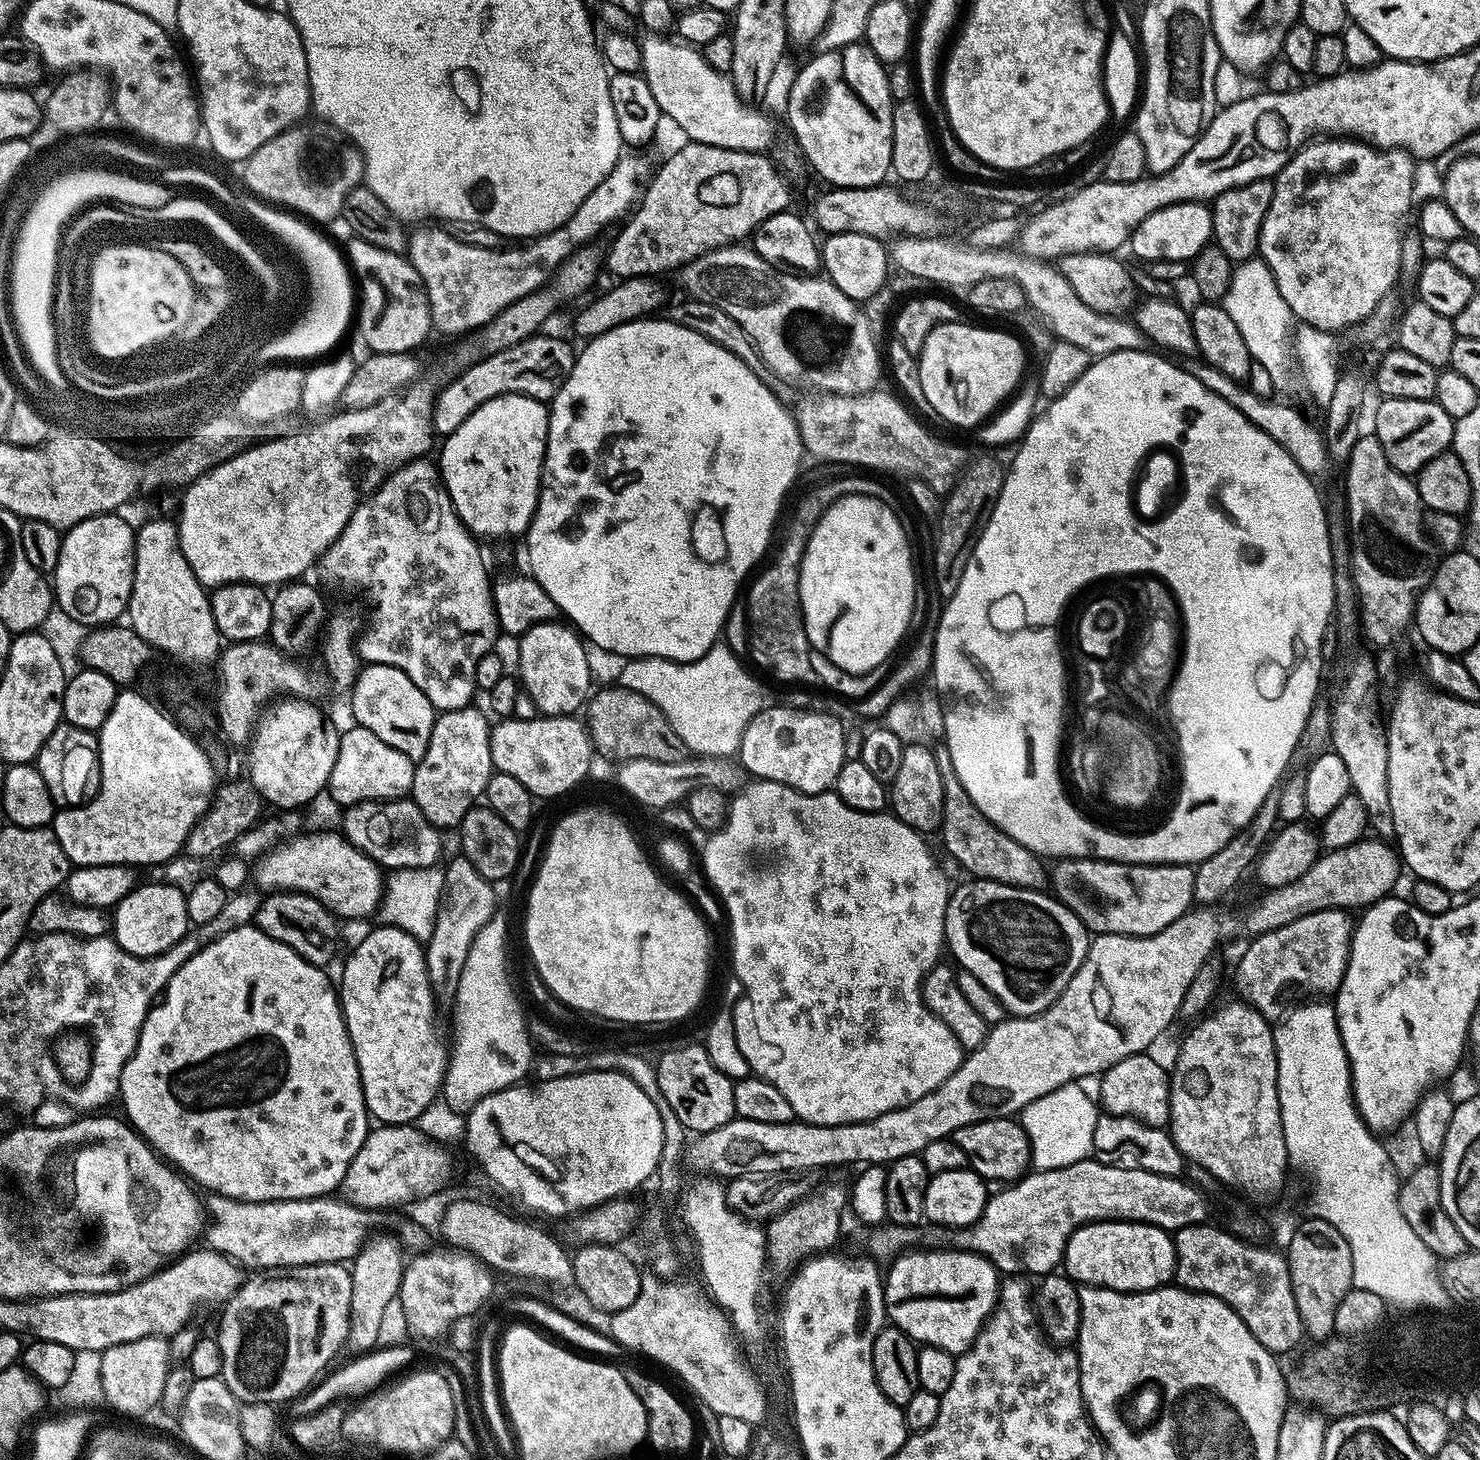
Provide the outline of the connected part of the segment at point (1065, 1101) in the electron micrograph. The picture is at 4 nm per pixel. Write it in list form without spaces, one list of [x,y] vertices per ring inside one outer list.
[[[1073,1082],[1050,1094],[1042,1094],[1042,1098],[1030,1102],[1030,1106],[1026,1106],[1024,1111],[1019,1113],[1018,1122],[1028,1136],[1030,1164],[1033,1169],[1065,1168],[1092,1156],[1098,1104],[1093,1097],[1093,1101],[1088,1097],[1086,1089],[1080,1087],[1084,1086]]]

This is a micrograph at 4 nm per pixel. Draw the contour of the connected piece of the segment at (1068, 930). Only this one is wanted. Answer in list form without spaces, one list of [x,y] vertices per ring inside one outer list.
[[[972,878],[967,882],[969,884],[961,888],[951,889],[946,906],[944,943],[947,951],[952,951],[951,959],[963,971],[974,974],[978,982],[994,990],[996,997],[1013,1017],[1040,1015],[1060,997],[1070,978],[1074,978],[1078,966],[1082,966],[1090,945],[1088,929],[1065,904],[1047,891],[1015,888],[993,880]]]

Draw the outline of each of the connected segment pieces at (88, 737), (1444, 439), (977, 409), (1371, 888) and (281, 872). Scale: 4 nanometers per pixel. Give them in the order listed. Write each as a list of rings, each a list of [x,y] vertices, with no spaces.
[[[61,722],[46,738],[42,750],[34,761],[37,770],[46,781],[52,801],[60,808],[78,808],[89,804],[100,789],[100,741],[97,733],[87,732],[78,726]]]
[[[1384,398],[1379,401],[1381,404],[1376,408],[1376,428],[1374,435],[1382,446],[1390,466],[1397,468],[1399,472],[1405,474],[1415,474],[1426,466],[1432,458],[1438,458],[1438,454],[1449,451],[1452,448],[1452,430],[1454,421],[1442,406],[1436,404],[1435,399],[1415,400],[1414,398]]]
[[[964,323],[940,324],[930,330],[930,338],[926,338],[918,359],[923,393],[935,415],[948,424],[975,429],[1017,391],[1026,372],[1024,348],[1020,336]]]
[[[1361,838],[1357,844],[1349,848],[1334,848],[1317,856],[1315,862],[1302,874],[1302,878],[1294,878],[1294,882],[1286,882],[1286,886],[1269,888],[1244,912],[1240,924],[1255,938],[1270,930],[1278,930],[1282,926],[1290,926],[1298,918],[1306,914],[1321,912],[1327,908],[1343,908],[1345,910],[1363,910],[1376,900],[1382,900],[1393,891],[1396,879],[1402,873],[1402,861],[1397,849],[1391,843],[1379,838]]]
[[[339,831],[314,832],[310,836],[301,834],[286,844],[281,844],[273,852],[260,858],[254,868],[254,880],[265,893],[304,892],[322,902],[337,918],[345,916],[348,920],[364,920],[367,916],[375,917],[384,898],[386,876],[381,865],[375,864],[366,853],[358,850]]]

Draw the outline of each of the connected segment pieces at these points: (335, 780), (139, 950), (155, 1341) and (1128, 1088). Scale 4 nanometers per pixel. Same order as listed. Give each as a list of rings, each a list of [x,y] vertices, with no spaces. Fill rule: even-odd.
[[[358,726],[349,733],[340,734],[338,758],[334,770],[330,770],[326,792],[339,806],[365,804],[367,800],[403,800],[412,791],[415,769],[415,763],[406,758],[406,754],[394,750],[394,746],[386,746],[382,738]]]
[[[147,883],[133,888],[126,898],[122,898],[122,902],[116,904],[110,916],[110,932],[118,946],[130,954],[160,956],[190,931],[186,892],[184,888],[176,888],[172,884]]]
[[[162,1336],[134,1338],[134,1342],[110,1346],[101,1358],[101,1389],[107,1406],[124,1416],[146,1415],[161,1403],[168,1369],[173,1364],[172,1345]]]
[[[1141,1054],[1122,1058],[1110,1066],[1099,1077],[1099,1103],[1109,1116],[1133,1116],[1155,1128],[1167,1129],[1172,1118],[1172,1085],[1169,1073],[1152,1057],[1152,1054]]]

